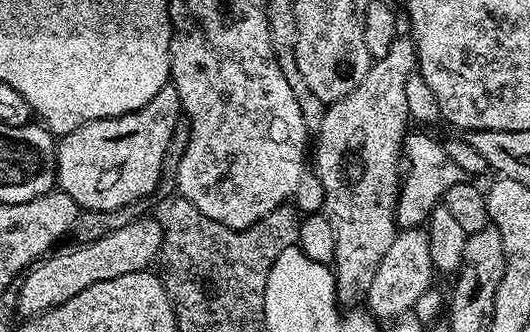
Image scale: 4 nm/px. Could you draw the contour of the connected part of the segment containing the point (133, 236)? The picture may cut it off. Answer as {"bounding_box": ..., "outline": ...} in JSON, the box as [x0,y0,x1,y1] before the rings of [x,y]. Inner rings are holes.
{"bounding_box":[18,218,162,316],"outline":[[[157,218],[134,219],[123,227],[118,225],[99,235],[102,235],[99,239],[90,239],[71,251],[55,250],[47,254],[21,276],[18,287],[19,316],[42,315],[56,305],[64,305],[64,301],[88,289],[88,285],[96,285],[96,281],[112,281],[112,277],[124,277],[124,273],[147,270],[162,250],[162,225]]]}

